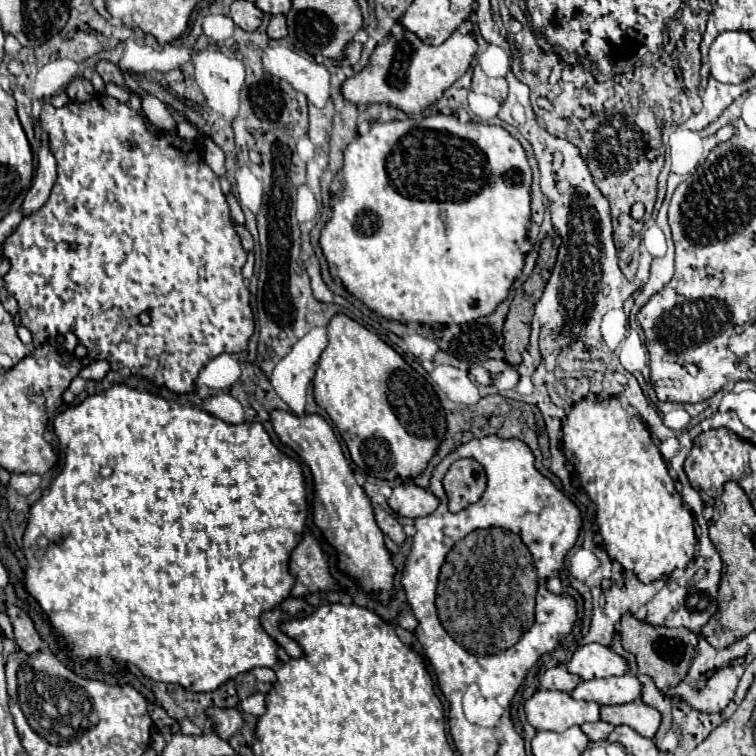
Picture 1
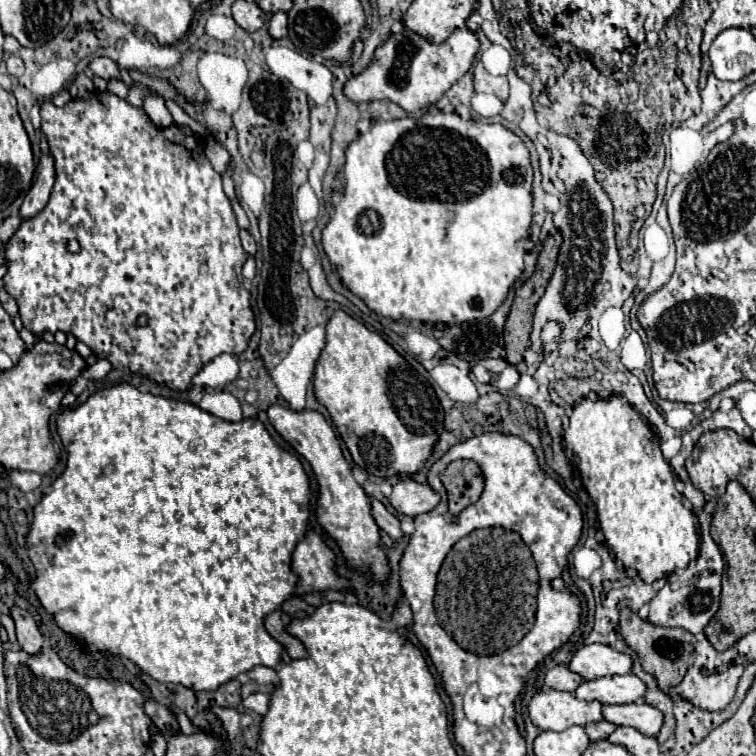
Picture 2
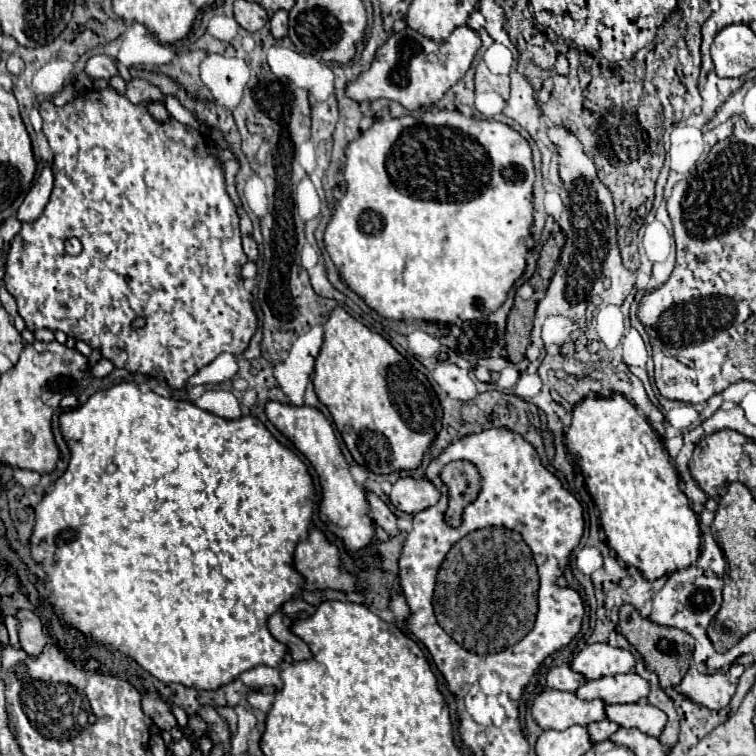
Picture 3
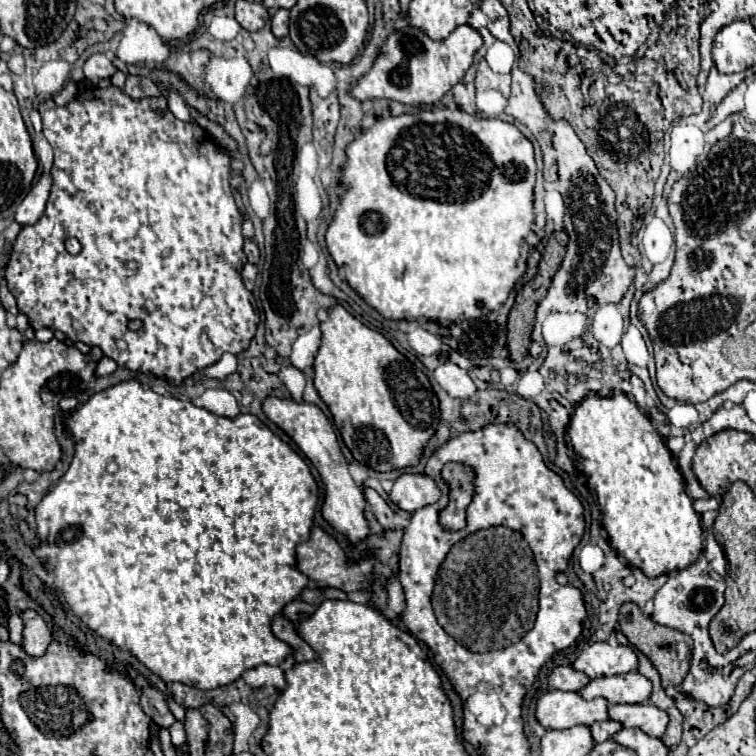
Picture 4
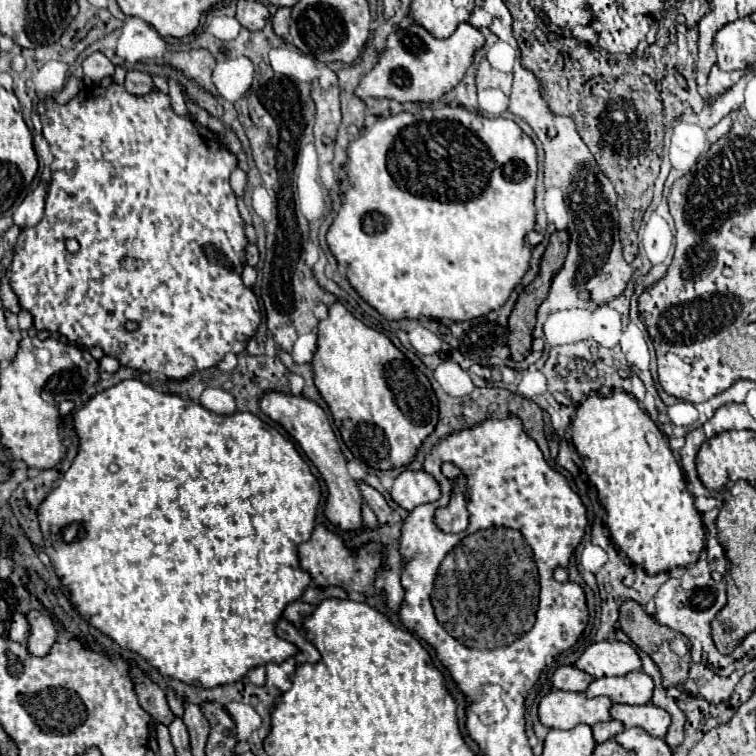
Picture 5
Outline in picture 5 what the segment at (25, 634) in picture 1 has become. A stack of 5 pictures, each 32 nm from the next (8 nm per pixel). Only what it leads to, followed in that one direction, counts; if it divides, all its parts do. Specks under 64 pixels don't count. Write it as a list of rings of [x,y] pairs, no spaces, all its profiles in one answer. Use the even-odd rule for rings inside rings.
[[[30,610],[26,614],[26,620],[28,620],[28,640],[26,640],[28,652],[32,656],[46,656],[46,652],[56,640],[58,626],[36,610]]]

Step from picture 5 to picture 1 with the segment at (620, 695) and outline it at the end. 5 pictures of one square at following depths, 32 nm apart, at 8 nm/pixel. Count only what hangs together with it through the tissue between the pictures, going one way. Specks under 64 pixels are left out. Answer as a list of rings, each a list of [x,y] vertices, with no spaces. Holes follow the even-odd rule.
[[[612,676],[580,682],[570,696],[574,700],[592,700],[596,704],[628,704],[640,698],[640,682],[636,676]]]

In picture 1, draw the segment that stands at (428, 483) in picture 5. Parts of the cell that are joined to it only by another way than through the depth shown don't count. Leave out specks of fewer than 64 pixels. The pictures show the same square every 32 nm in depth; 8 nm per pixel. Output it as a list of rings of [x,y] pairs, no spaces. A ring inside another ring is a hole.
[[[404,482],[394,488],[388,504],[398,516],[416,520],[430,516],[438,508],[438,498],[432,492],[416,486],[414,482]]]

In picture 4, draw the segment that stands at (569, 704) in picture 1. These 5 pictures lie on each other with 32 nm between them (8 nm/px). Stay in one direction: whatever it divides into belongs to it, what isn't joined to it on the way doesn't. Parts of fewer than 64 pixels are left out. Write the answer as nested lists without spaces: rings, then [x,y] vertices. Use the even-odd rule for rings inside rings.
[[[548,690],[536,702],[536,720],[540,726],[564,730],[576,724],[590,726],[608,718],[608,702],[604,698],[582,700],[576,692]]]

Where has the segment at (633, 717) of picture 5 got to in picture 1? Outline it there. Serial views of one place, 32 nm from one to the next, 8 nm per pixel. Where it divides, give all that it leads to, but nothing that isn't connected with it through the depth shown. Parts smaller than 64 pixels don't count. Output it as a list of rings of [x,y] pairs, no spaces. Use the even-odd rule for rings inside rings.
[[[630,702],[620,706],[602,706],[600,720],[620,726],[626,724],[636,730],[640,736],[652,738],[660,726],[660,712],[646,706],[644,702]]]

